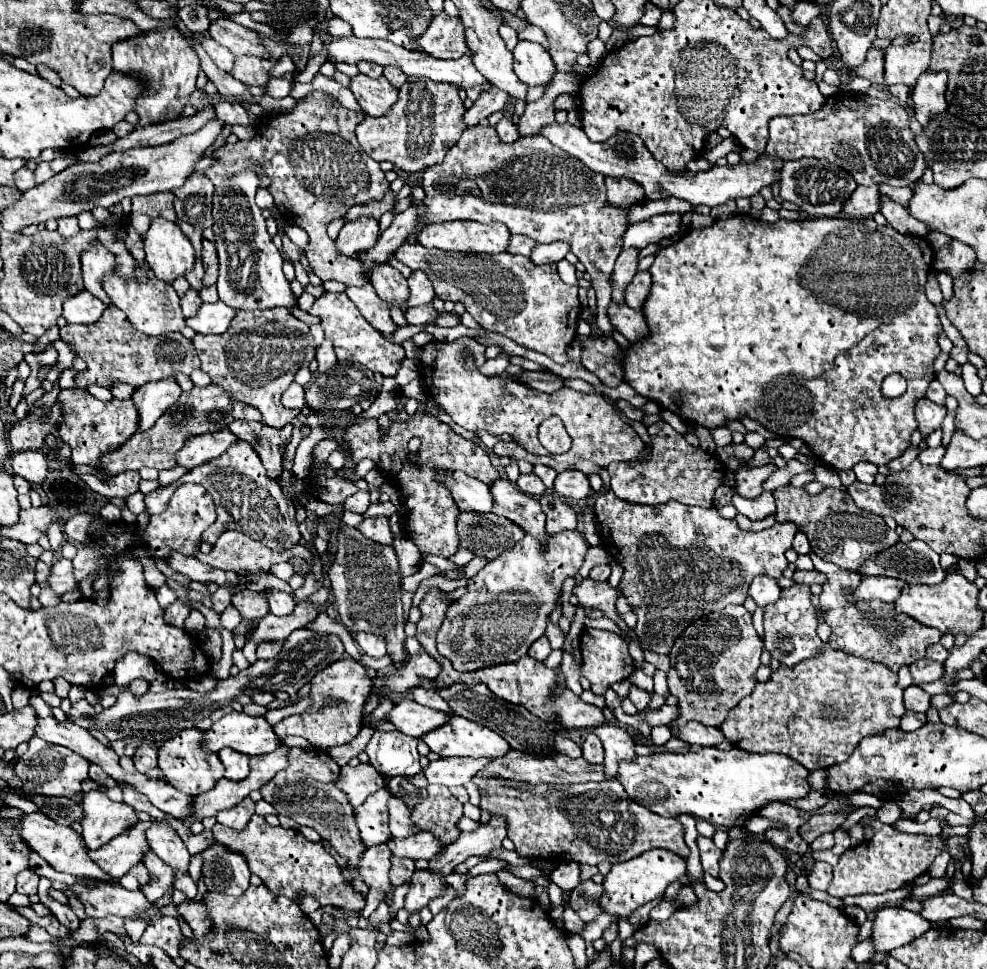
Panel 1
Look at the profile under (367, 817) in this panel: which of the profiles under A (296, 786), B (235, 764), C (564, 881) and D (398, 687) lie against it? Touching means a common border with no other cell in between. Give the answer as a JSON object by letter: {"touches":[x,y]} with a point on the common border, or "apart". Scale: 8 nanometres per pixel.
{"A":{"touches":[358,830]},"B":"apart","C":"apart","D":"apart"}

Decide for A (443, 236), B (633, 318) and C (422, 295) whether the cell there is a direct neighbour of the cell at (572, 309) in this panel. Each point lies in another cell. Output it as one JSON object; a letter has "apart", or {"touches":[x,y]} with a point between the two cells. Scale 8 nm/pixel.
{"A":{"touches":[458,251]},"B":"apart","C":{"touches":[428,278]}}

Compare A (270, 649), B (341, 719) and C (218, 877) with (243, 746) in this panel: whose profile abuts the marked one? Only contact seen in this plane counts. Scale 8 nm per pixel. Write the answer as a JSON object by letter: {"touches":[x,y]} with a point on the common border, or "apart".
{"A":"apart","B":{"touches":[275,734]},"C":"apart"}

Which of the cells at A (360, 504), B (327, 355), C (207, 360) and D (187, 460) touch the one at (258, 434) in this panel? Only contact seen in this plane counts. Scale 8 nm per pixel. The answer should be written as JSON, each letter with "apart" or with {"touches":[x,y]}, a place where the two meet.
{"A":"apart","B":"apart","C":{"touches":[274,427]},"D":{"touches":[231,432]}}

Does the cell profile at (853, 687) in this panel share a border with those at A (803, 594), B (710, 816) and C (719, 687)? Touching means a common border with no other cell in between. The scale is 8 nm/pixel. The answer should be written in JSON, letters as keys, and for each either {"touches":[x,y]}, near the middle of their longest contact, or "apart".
{"A":{"touches":[803,660]},"B":{"touches":[773,752]},"C":{"touches":[737,705]}}

